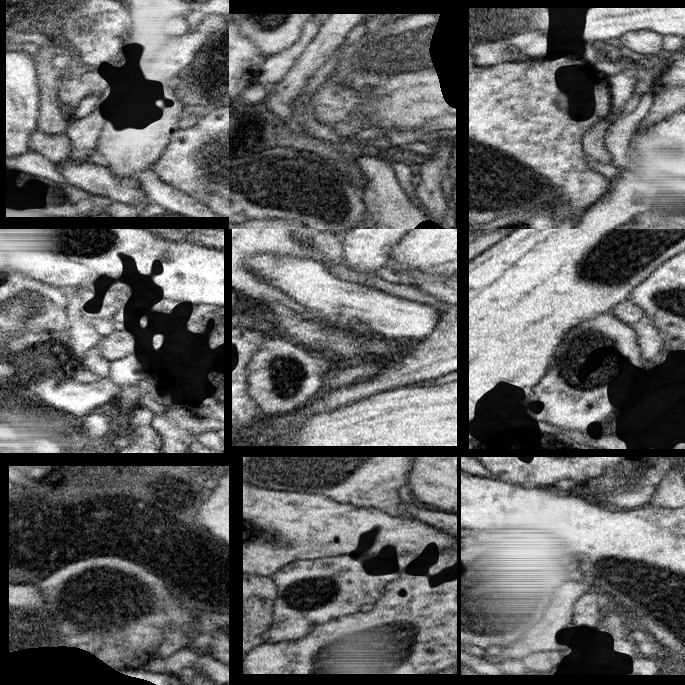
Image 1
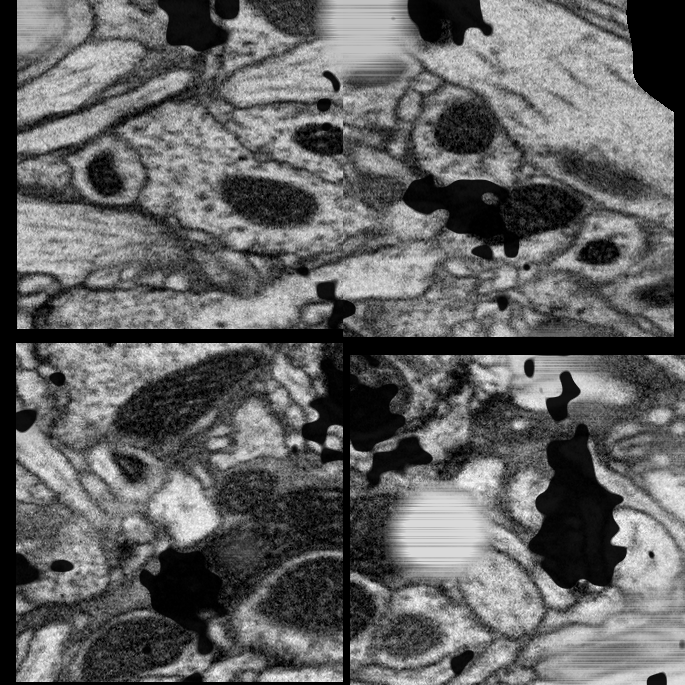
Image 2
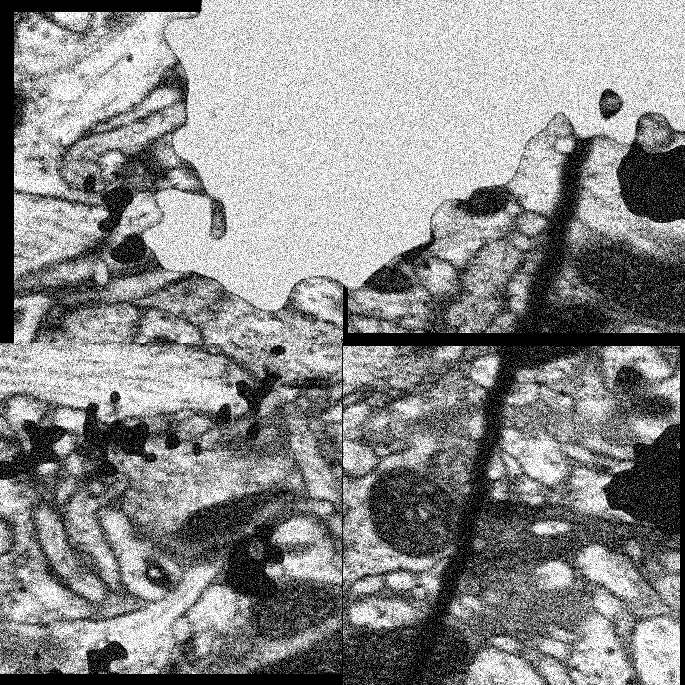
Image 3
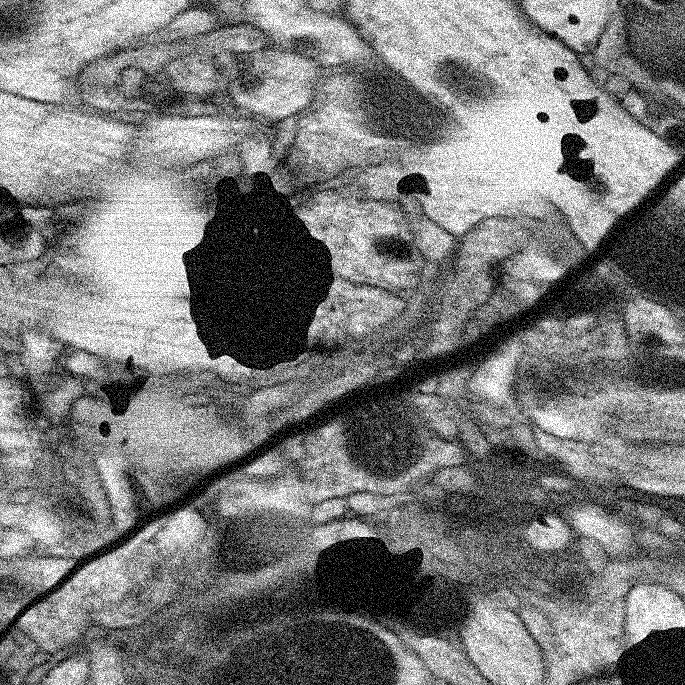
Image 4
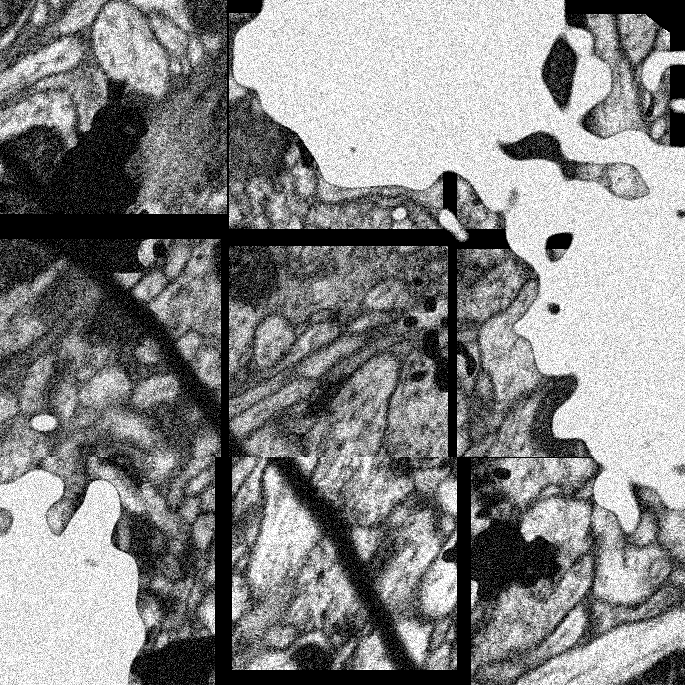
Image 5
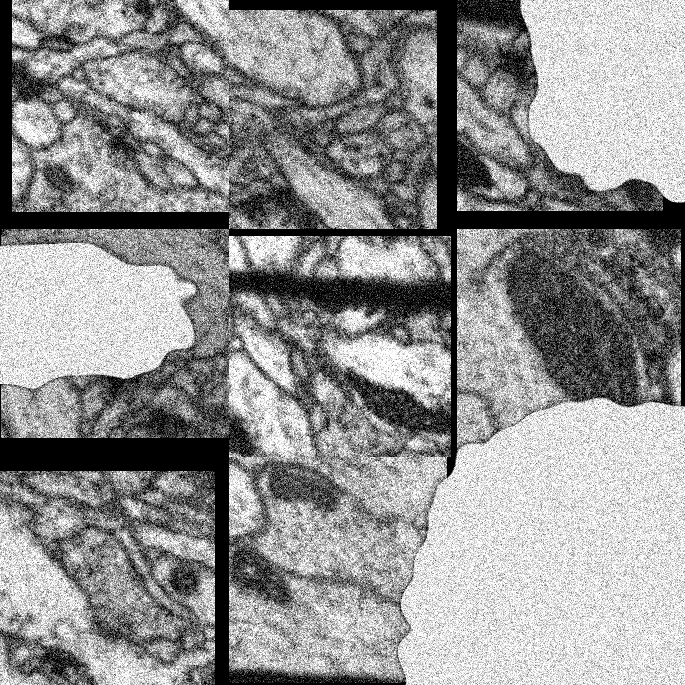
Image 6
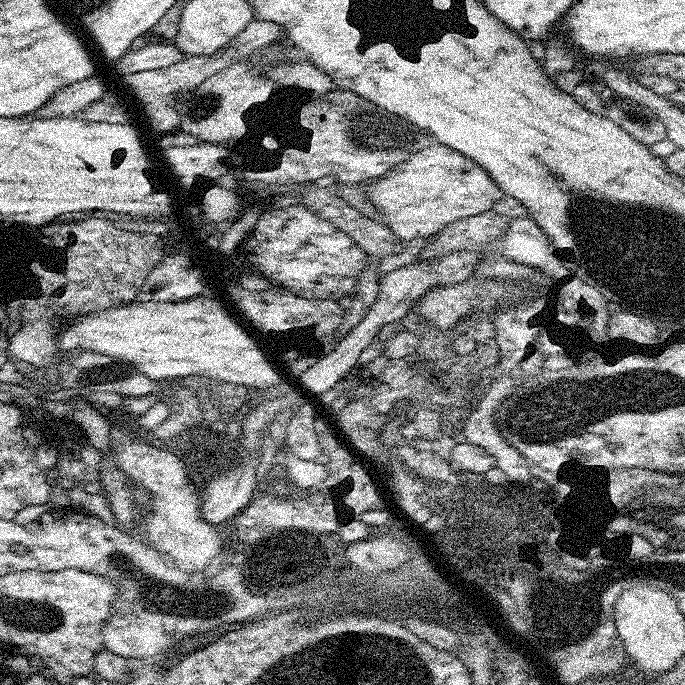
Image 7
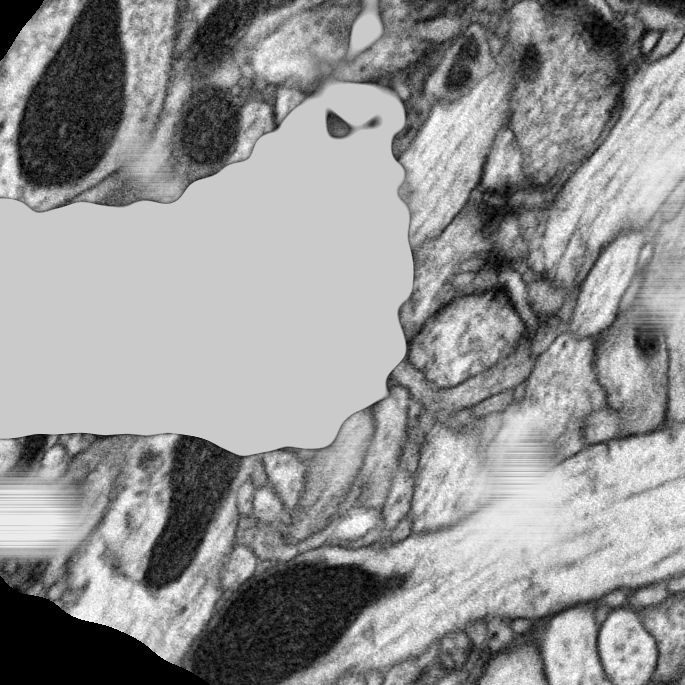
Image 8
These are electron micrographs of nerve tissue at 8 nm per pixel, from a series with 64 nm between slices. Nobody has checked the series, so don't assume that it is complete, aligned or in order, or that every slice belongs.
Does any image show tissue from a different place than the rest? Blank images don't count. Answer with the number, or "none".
6

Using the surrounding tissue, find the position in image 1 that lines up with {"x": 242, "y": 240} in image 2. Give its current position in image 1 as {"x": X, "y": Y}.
{"x": 611, "y": 461}

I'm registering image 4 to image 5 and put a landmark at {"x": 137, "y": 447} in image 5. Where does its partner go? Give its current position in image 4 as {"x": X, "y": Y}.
{"x": 160, "y": 498}

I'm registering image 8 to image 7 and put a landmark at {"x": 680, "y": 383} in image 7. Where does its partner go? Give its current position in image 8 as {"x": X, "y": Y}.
{"x": 163, "y": 583}

